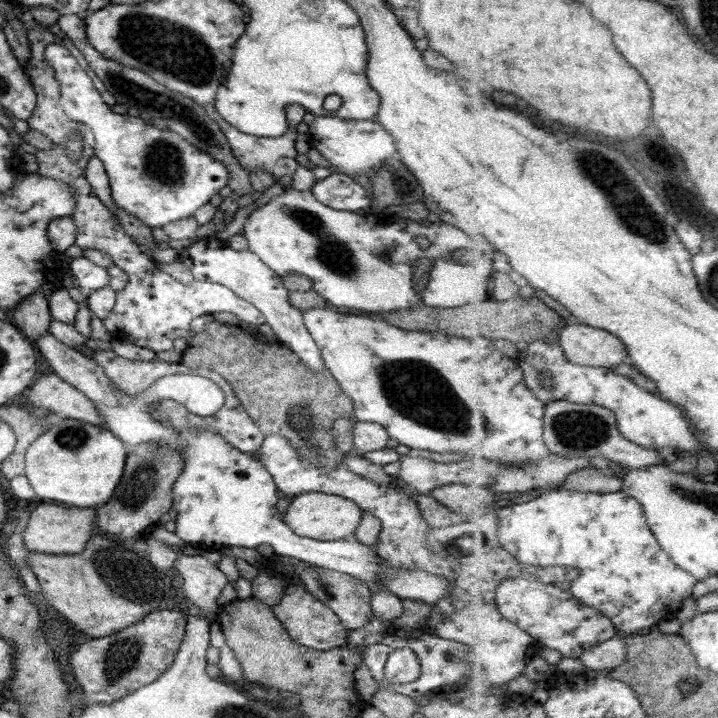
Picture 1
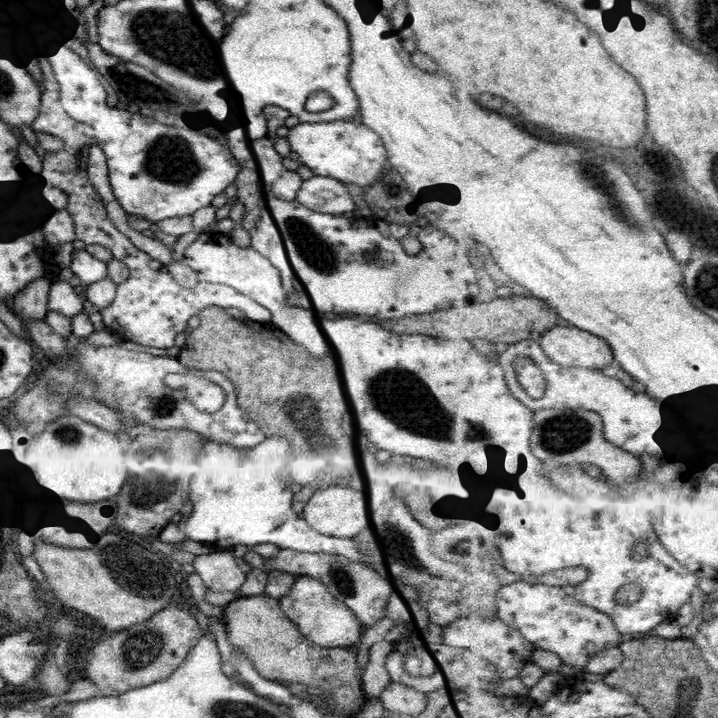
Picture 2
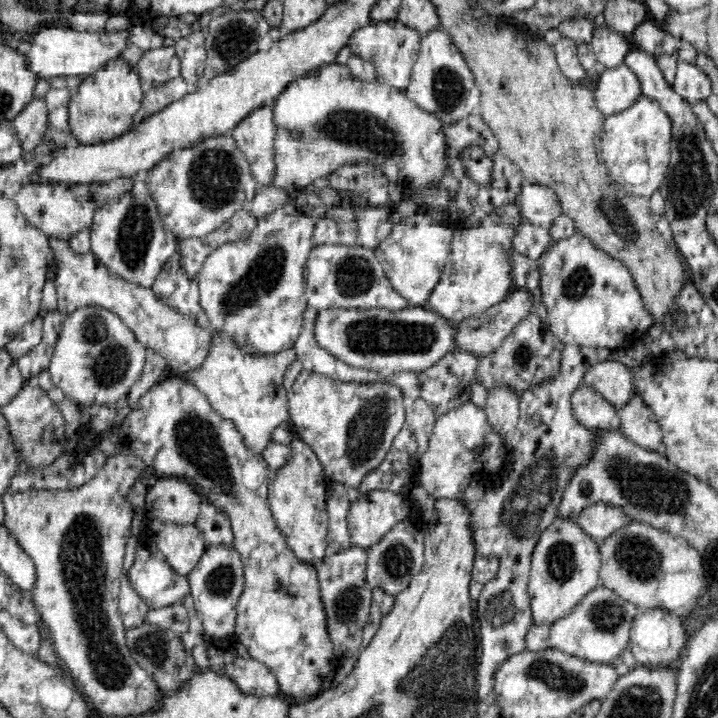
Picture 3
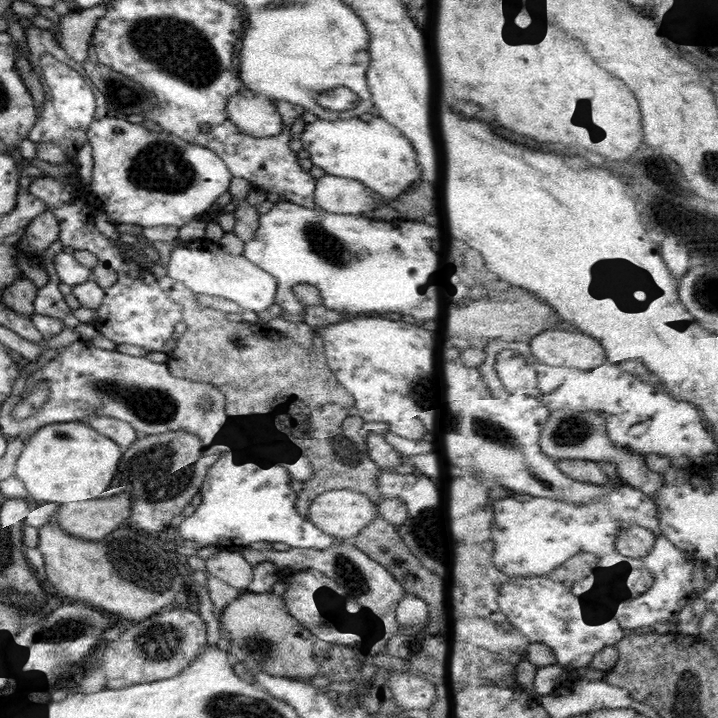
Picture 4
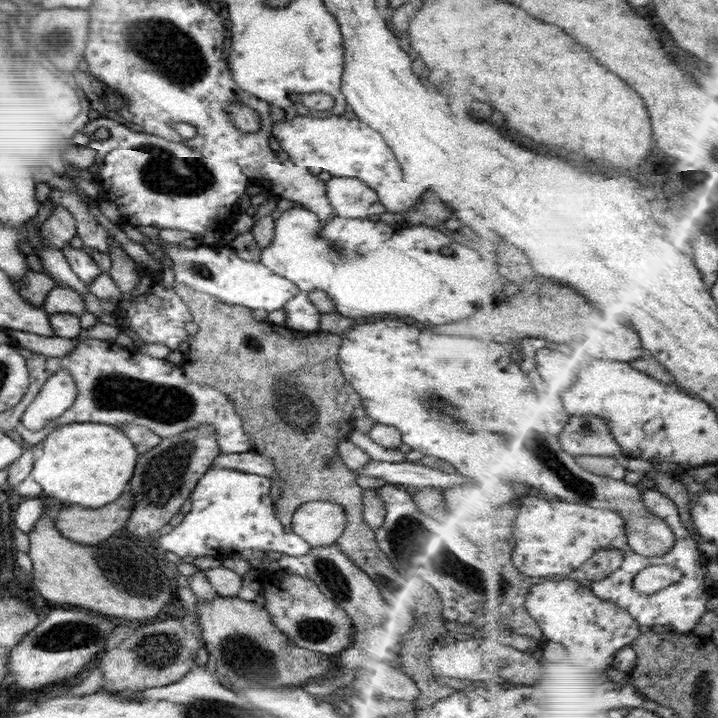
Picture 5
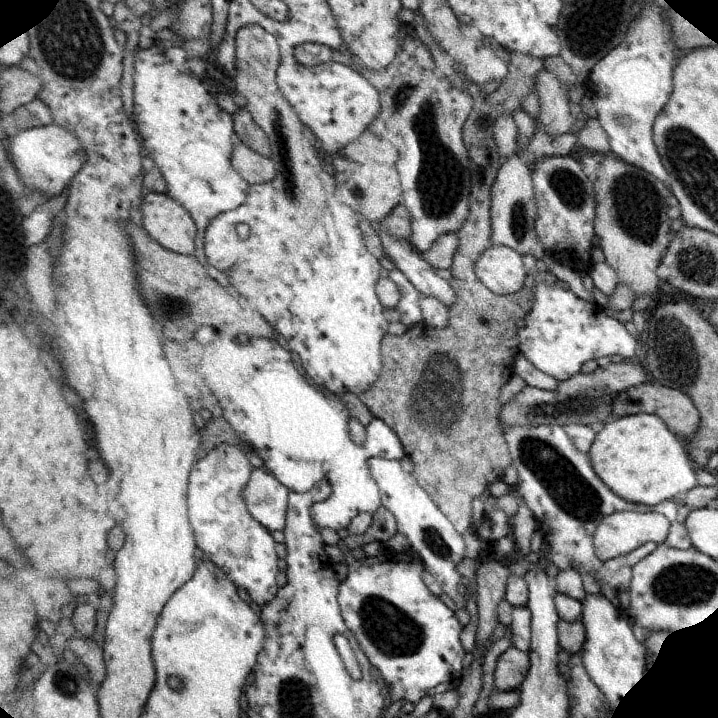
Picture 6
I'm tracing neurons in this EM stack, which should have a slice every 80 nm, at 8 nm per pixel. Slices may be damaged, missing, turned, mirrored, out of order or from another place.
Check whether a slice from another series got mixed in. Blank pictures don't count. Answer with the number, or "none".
3

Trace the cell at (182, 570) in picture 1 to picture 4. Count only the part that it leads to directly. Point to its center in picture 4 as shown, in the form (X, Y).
(227, 566)

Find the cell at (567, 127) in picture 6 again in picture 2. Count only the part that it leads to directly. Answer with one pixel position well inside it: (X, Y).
(398, 699)

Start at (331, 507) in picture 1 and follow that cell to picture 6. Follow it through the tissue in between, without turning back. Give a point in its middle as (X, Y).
(500, 268)

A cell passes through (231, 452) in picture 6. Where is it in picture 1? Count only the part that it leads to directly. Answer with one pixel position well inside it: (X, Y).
(355, 148)

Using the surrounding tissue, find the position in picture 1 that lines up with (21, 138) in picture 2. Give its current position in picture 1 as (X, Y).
(20, 141)

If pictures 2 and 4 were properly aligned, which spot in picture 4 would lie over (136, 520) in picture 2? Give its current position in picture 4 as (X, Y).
(145, 517)

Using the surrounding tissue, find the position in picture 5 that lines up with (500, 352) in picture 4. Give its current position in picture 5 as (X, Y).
(541, 353)

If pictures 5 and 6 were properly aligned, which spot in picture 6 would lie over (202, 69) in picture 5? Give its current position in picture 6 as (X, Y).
(286, 677)

